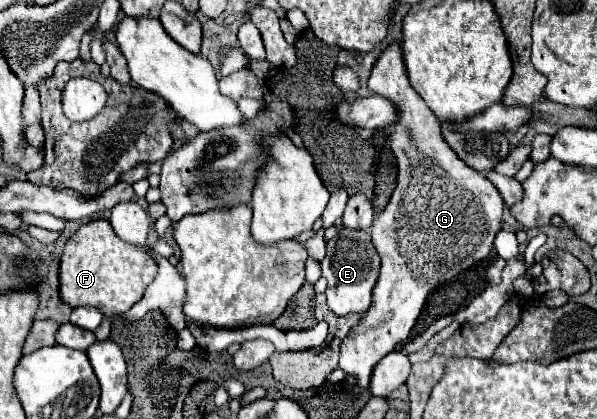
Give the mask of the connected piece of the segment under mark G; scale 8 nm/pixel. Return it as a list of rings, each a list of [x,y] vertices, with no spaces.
[[[391,44],[385,48],[385,52],[371,70],[367,86],[369,90],[373,90],[373,94],[379,94],[389,102],[395,102],[399,118],[393,124],[393,132],[389,134],[391,150],[397,162],[397,186],[385,210],[377,214],[371,224],[371,240],[381,258],[381,272],[373,288],[371,308],[341,342],[339,368],[345,374],[353,374],[357,378],[357,386],[361,388],[369,388],[375,364],[409,338],[409,332],[415,326],[427,296],[443,282],[455,279],[457,274],[489,256],[495,234],[501,230],[501,212],[503,212],[503,198],[499,196],[497,188],[483,174],[475,172],[473,168],[467,168],[467,164],[463,164],[463,160],[459,160],[459,156],[455,156],[455,152],[447,148],[447,142],[441,136],[439,118],[427,108],[427,104],[421,100],[421,96],[411,88],[407,80],[407,70],[401,58],[399,44]]]

